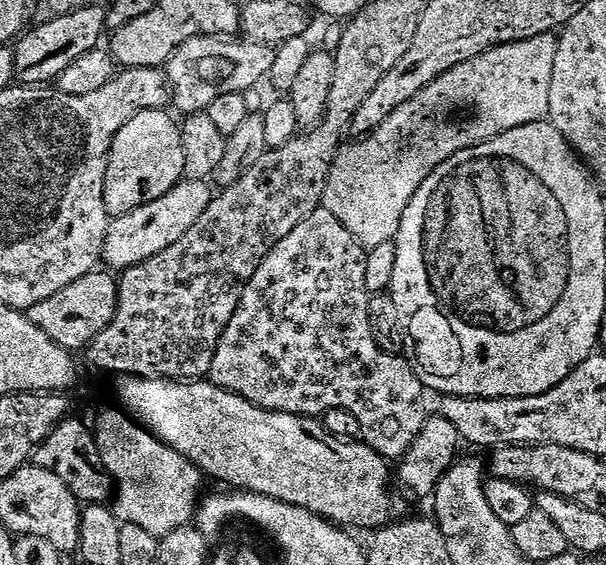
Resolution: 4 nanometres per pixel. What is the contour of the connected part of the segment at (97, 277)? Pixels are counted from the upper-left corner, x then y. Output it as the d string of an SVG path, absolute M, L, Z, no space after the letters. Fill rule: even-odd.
M96 269L91 274L73 281L61 293L31 307L29 318L45 337L49 337L59 347L72 353L82 352L91 346L96 337L110 326L119 308L119 285L116 276L111 273L102 275Z

